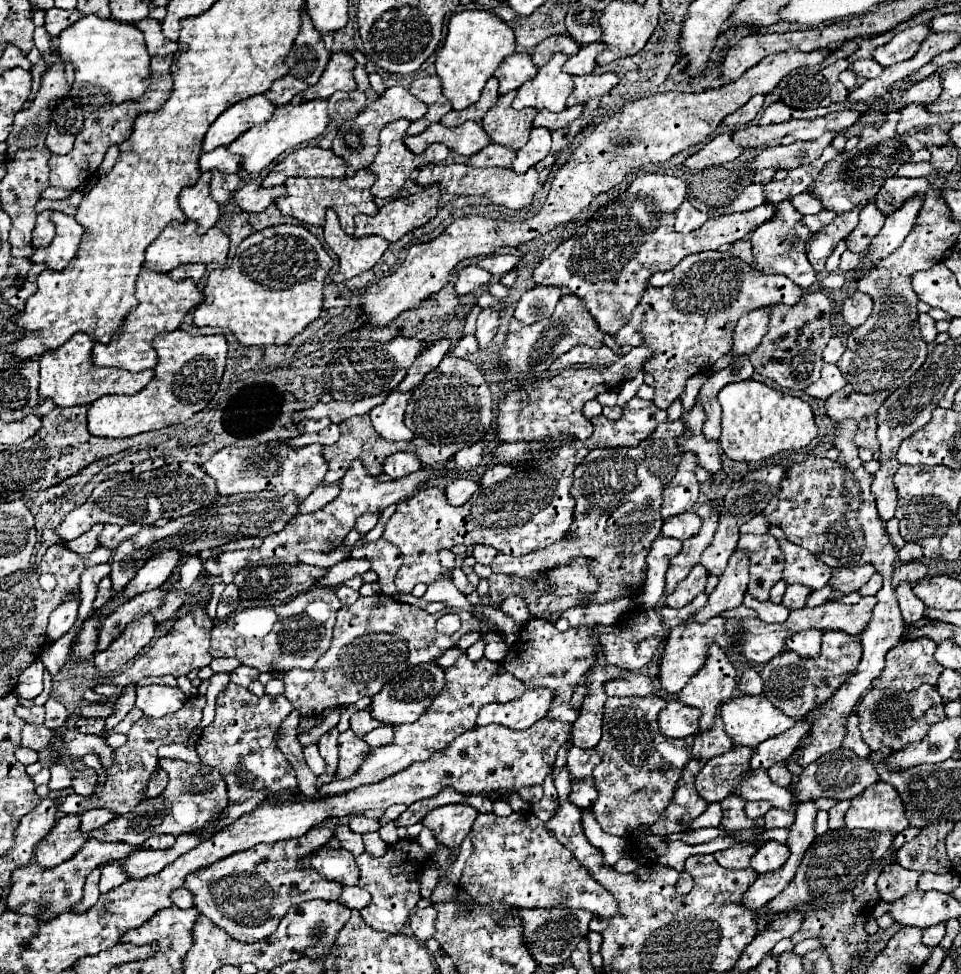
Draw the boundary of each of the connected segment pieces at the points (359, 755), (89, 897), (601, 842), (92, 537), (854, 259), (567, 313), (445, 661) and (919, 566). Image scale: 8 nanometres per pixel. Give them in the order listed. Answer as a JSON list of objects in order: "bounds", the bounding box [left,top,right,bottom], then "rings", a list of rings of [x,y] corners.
[{"bounds":[336,728,370,778],"rings":[[[348,728],[338,736],[338,748],[340,748],[340,762],[336,776],[350,778],[350,774],[354,774],[358,766],[364,762],[364,758],[368,756],[370,746],[364,742],[362,736],[358,736],[352,728]]]},{"bounds":[74,868,100,912],"rings":[[[94,868],[86,880],[86,886],[84,886],[84,896],[82,896],[82,904],[78,904],[74,910],[76,912],[84,912],[88,910],[90,906],[94,906],[94,902],[98,900],[100,896],[100,890],[98,890],[98,880],[100,880],[100,868]]]},{"bounds":[582,810,630,866],"rings":[[[582,810],[582,826],[586,832],[586,838],[592,846],[598,846],[604,854],[604,862],[608,866],[614,866],[622,856],[630,854],[630,842],[626,836],[610,836],[600,830],[592,810]]]},{"bounds":[66,524,104,554],"rings":[[[94,524],[94,526],[92,526],[88,532],[84,532],[80,538],[66,542],[66,548],[70,548],[72,552],[78,552],[78,554],[88,554],[88,552],[92,552],[92,550],[98,546],[98,538],[100,538],[100,534],[102,534],[102,528],[104,528],[104,524]]]},{"bounds":[839,250,860,272],"rings":[[[846,250],[844,254],[842,254],[842,258],[840,258],[839,269],[842,272],[846,272],[846,270],[854,270],[854,268],[858,268],[858,264],[860,264],[860,254],[854,254],[854,252],[850,252],[850,250]]]},{"bounds":[500,294,604,380],"rings":[[[566,294],[556,304],[554,314],[542,322],[526,326],[526,324],[518,322],[516,318],[512,318],[500,358],[502,358],[504,366],[510,370],[512,380],[522,380],[522,378],[530,378],[530,376],[538,376],[538,374],[546,372],[558,356],[566,354],[570,348],[574,348],[578,344],[602,346],[602,336],[604,334],[598,330],[594,316],[586,310],[582,300],[576,294]]]},{"bounds":[436,646,464,668],"rings":[[[454,646],[454,648],[450,648],[450,650],[446,650],[446,654],[442,656],[442,658],[438,658],[436,660],[436,664],[440,664],[442,668],[450,668],[460,656],[464,654],[464,650],[462,648],[458,648],[458,646]]]},{"bounds":[892,562,926,586],"rings":[[[912,562],[912,564],[900,564],[894,568],[892,574],[892,586],[898,586],[900,582],[916,584],[920,578],[926,576],[926,566],[922,562]]]}]

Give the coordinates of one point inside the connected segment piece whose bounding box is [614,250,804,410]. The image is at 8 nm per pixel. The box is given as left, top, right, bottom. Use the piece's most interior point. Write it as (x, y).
(687, 324)

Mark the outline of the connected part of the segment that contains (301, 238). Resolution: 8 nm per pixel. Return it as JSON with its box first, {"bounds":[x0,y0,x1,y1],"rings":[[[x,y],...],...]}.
{"bounds":[194,224,334,346],"rings":[[[278,224],[264,228],[244,238],[240,248],[248,248],[248,252],[238,254],[234,258],[236,262],[230,268],[210,272],[208,284],[202,290],[204,300],[194,310],[194,324],[230,328],[238,338],[238,342],[244,346],[286,344],[290,338],[300,334],[310,322],[314,322],[320,316],[322,284],[326,274],[334,266],[334,260],[314,234],[310,234],[304,226],[294,226],[294,224]]]}

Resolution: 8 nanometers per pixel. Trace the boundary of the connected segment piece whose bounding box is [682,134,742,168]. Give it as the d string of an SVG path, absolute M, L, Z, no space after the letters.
M722 134L722 136L712 138L710 142L706 142L706 146L700 152L692 154L682 164L686 168L720 166L726 162L734 162L740 154L742 154L742 150L738 150L738 146L734 146L734 142L730 142L730 134Z

